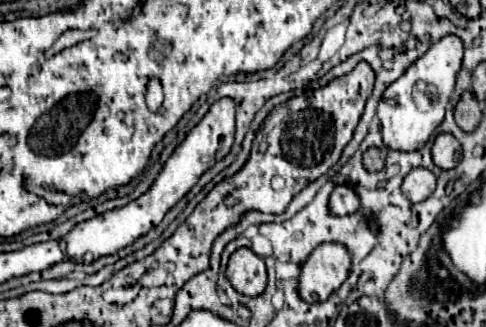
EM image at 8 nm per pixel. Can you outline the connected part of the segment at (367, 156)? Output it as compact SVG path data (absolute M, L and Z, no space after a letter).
M368 149L366 153L364 153L364 167L366 167L366 171L370 171L370 173L376 173L376 171L380 171L385 166L386 160L386 151L382 151L381 149Z

